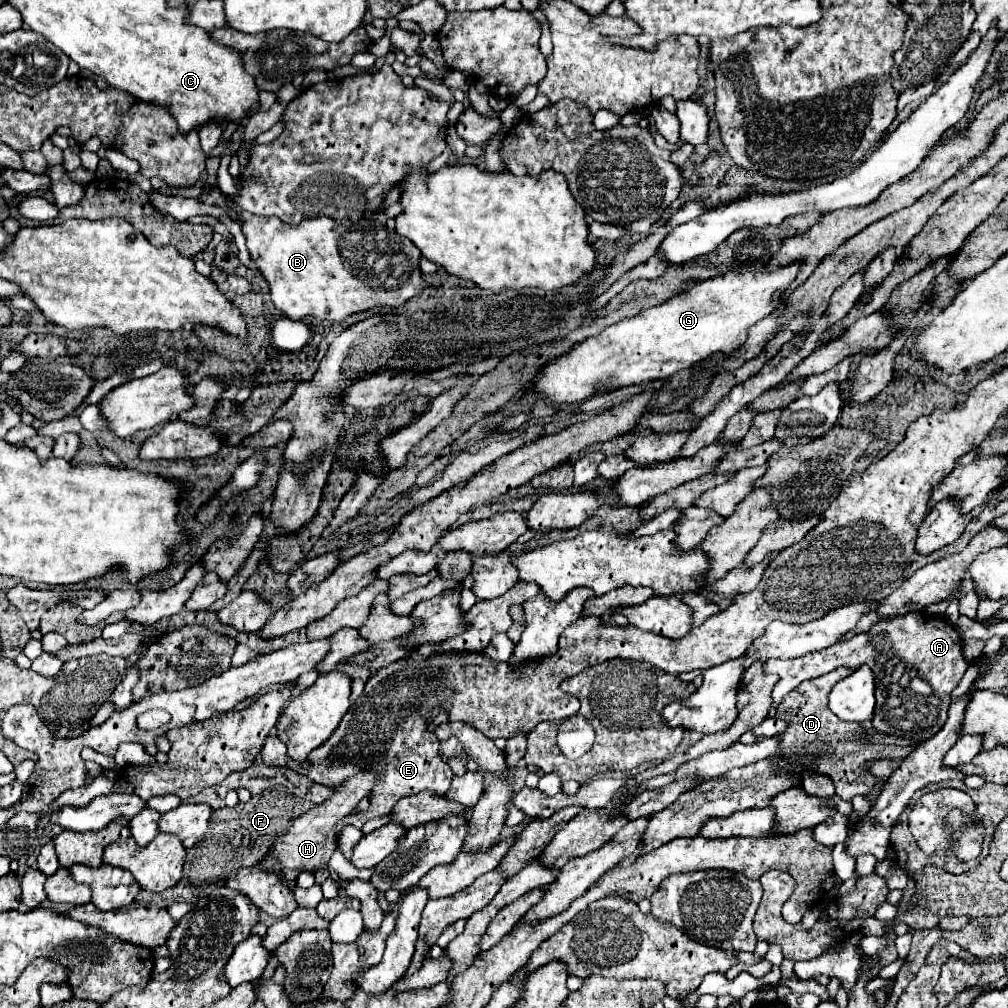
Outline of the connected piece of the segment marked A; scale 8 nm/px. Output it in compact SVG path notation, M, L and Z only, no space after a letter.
M914 612L904 618L878 622L868 632L856 634L848 642L836 642L826 650L804 654L800 658L766 662L764 672L780 676L772 692L768 718L776 716L782 698L800 682L832 672L840 666L858 670L858 666L864 664L874 672L876 682L876 710L872 728L882 734L910 738L914 742L924 742L942 730L948 718L950 694L960 684L968 668L968 662L962 656L962 638L956 628L944 616Z

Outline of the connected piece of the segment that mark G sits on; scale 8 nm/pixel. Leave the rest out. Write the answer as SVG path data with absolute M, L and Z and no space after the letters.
M800 260L772 272L730 270L698 282L660 306L608 326L598 336L584 340L568 354L556 358L542 370L534 390L554 404L572 404L598 394L604 384L616 390L648 380L666 380L674 372L692 368L718 352L732 356L746 342L750 326L778 308L782 294L798 276L798 268Z

